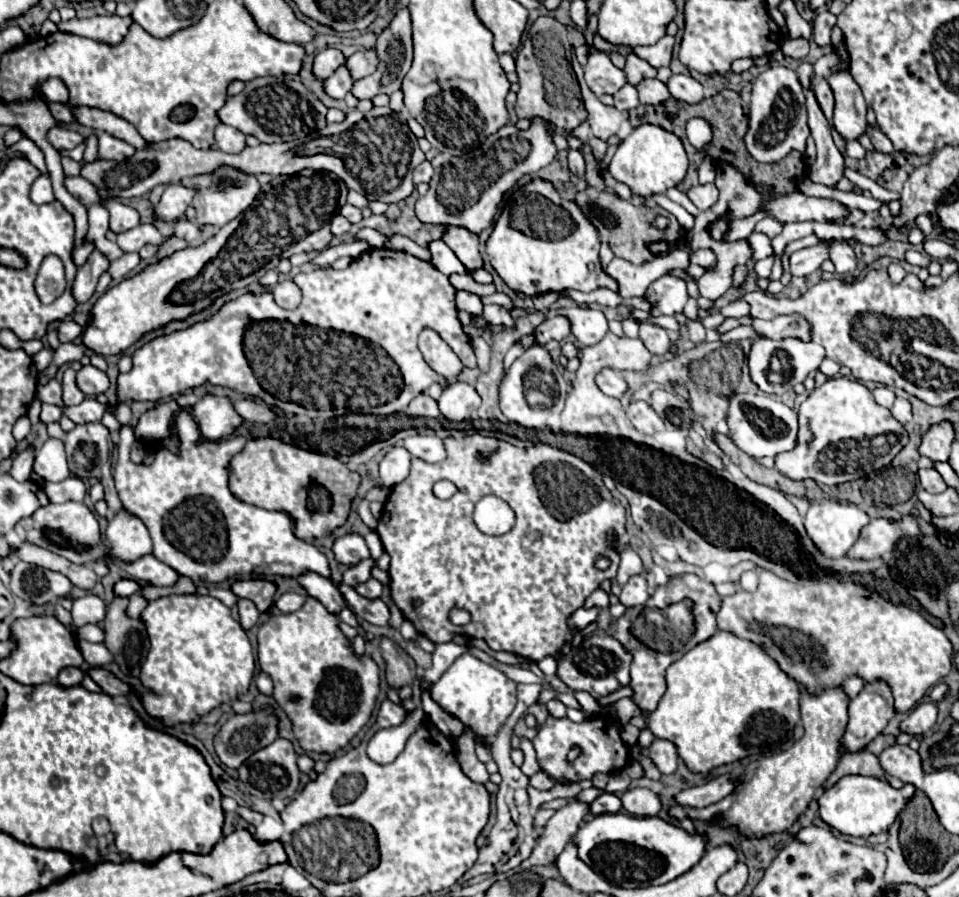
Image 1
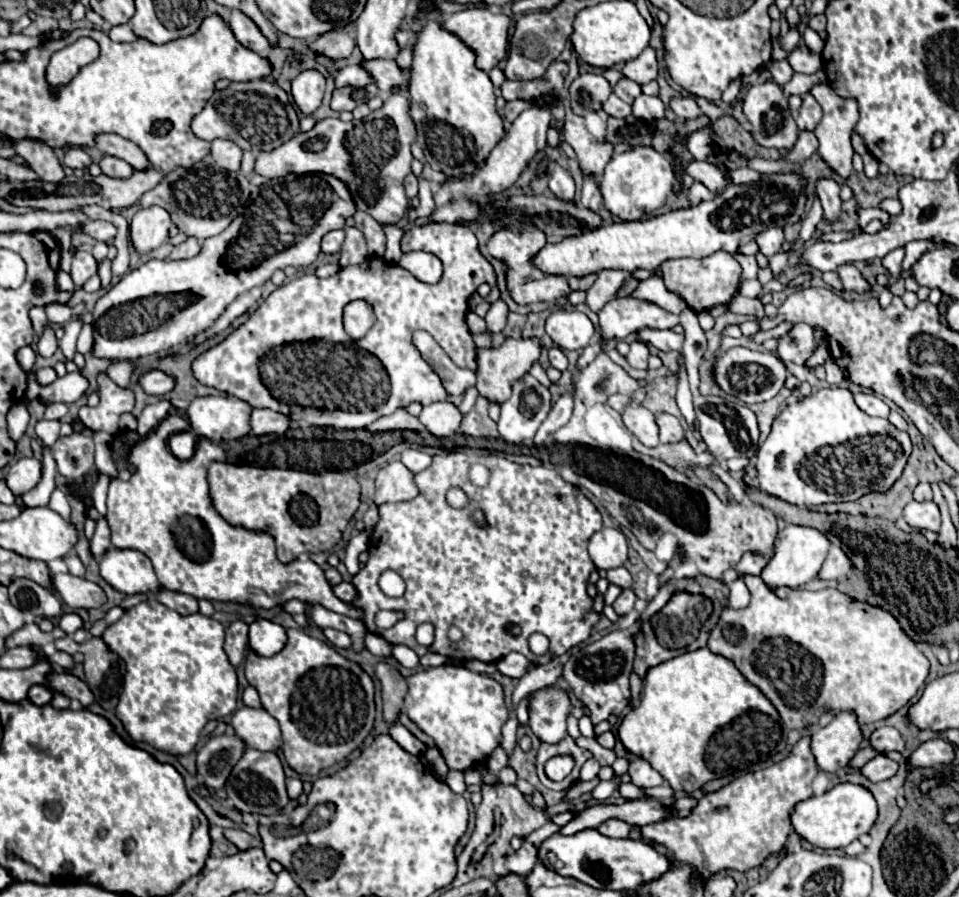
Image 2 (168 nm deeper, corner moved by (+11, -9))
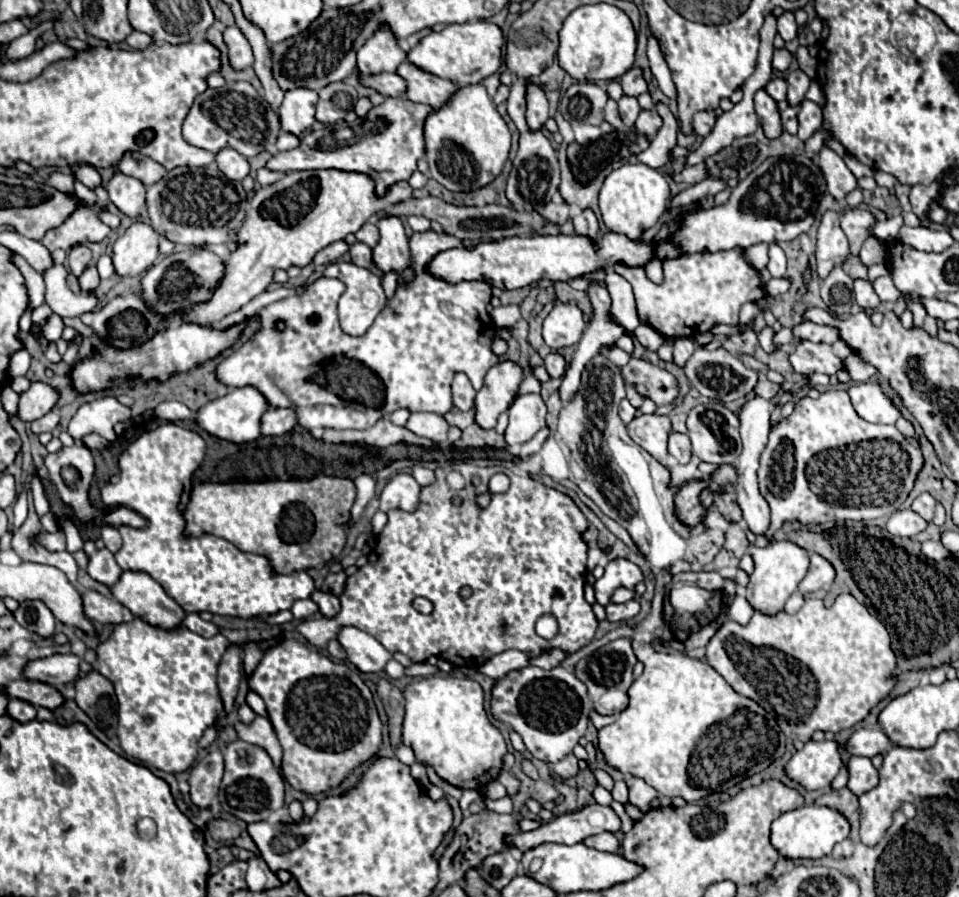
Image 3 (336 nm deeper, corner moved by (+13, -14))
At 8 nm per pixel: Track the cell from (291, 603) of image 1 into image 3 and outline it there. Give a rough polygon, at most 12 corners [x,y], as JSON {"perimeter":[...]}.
{"perimeter":[[298,600],[292,606],[296,620],[318,612],[314,600]]}

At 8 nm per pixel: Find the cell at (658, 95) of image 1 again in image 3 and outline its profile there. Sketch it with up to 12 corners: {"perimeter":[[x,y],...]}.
{"perimeter":[[642,110],[634,130],[656,136],[662,118],[656,110]]}

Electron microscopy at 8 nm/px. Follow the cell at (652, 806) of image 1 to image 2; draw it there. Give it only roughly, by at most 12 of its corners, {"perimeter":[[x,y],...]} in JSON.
{"perimeter":[[608,819],[598,827],[600,833],[618,839],[628,837],[632,825]]}

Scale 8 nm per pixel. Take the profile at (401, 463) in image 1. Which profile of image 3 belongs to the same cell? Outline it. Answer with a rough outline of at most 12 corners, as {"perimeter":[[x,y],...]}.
{"perimeter":[[410,474],[394,476],[380,494],[380,510],[414,512],[420,486]]}

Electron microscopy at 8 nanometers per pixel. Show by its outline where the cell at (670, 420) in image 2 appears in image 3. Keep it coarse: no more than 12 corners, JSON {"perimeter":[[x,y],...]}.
{"perimeter":[[672,432],[668,452],[688,464],[692,458],[690,438]]}

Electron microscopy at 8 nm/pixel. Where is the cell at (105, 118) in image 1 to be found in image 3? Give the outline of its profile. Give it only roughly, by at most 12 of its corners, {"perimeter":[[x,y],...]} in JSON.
{"perimeter":[[138,152],[124,154],[118,170],[152,186],[168,172]]}

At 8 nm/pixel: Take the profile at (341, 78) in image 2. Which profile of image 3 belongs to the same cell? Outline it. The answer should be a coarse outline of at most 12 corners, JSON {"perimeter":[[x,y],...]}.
{"perimeter":[[398,74],[362,76],[362,84],[386,96],[404,96],[406,80]]}

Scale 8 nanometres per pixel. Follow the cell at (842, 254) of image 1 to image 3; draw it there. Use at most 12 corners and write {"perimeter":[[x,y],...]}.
{"perimeter":[[868,280],[854,282],[858,306],[874,310],[878,294]]}

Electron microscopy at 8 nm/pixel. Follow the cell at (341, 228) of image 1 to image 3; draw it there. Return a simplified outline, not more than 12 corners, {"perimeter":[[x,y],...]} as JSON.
{"perimeter":[[344,240],[332,242],[314,256],[314,264],[332,264],[348,252]]}

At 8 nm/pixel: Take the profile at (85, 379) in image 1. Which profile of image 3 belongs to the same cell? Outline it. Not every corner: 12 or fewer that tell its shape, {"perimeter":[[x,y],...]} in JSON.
{"perimeter":[[32,382],[18,400],[18,418],[34,422],[58,400],[58,392]]}

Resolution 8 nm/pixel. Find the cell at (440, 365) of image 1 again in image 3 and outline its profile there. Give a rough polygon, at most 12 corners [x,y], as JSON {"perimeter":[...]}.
{"perimeter":[[466,374],[452,382],[454,406],[462,412],[474,408],[476,390]]}

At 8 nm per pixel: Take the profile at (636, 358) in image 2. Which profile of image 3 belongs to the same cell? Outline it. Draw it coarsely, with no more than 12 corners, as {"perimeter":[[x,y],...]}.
{"perimeter":[[632,358],[622,378],[656,406],[672,404],[674,376]]}

